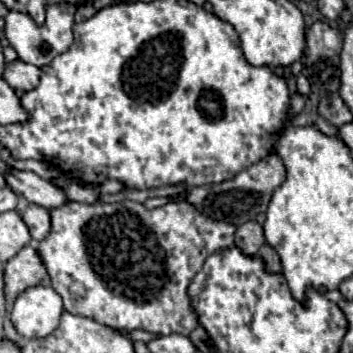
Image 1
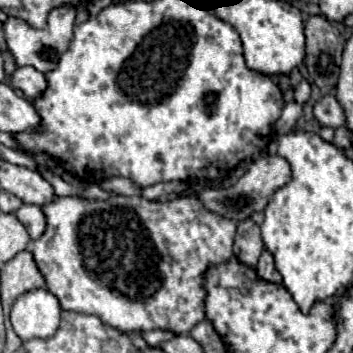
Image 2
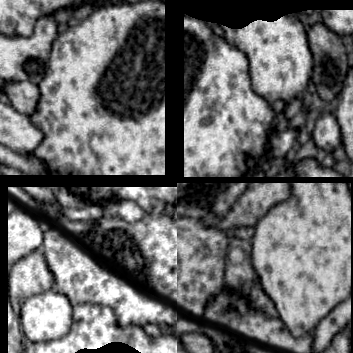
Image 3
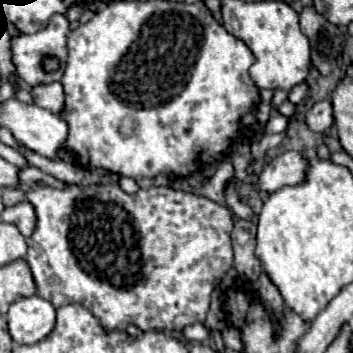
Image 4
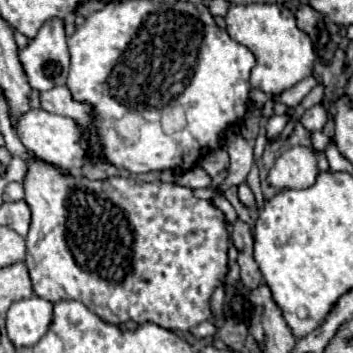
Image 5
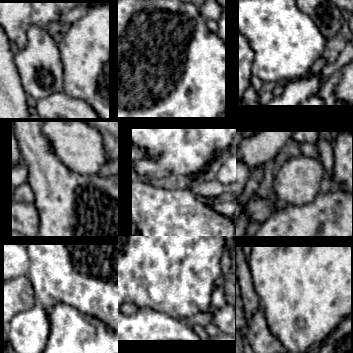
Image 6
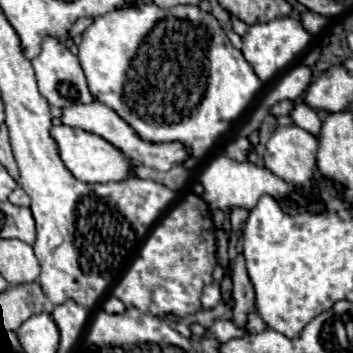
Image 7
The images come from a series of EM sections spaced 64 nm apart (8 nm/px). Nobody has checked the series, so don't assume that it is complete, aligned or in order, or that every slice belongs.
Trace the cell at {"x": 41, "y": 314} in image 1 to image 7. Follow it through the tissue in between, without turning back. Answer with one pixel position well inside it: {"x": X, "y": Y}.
{"x": 39, "y": 338}

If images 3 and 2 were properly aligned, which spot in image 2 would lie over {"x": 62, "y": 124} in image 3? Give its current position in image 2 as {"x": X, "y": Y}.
{"x": 78, "y": 116}

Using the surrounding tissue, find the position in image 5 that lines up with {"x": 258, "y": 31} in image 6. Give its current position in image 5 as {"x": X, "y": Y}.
{"x": 254, "y": 44}

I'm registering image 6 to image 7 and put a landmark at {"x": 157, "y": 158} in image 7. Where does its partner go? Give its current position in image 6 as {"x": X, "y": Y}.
{"x": 153, "y": 154}

